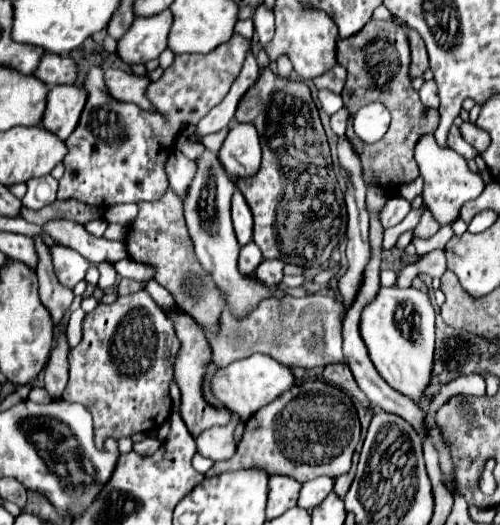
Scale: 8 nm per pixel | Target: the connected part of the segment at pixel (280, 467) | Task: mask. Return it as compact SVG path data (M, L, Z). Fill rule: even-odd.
M311 379L295 385L295 389L259 409L245 423L235 455L229 461L217 461L205 477L255 465L265 469L269 475L289 475L299 483L307 483L321 475L339 477L349 471L359 439L361 425L351 397L335 385Z

